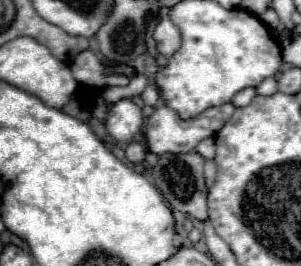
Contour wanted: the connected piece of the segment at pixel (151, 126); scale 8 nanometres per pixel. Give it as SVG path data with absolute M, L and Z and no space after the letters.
M223 104L223 106L217 106L217 108L209 108L209 110L205 110L203 114L195 116L191 120L181 120L177 116L177 112L173 112L171 108L159 106L159 108L155 108L155 112L145 122L145 134L149 138L149 148L155 154L165 154L165 152L185 154L185 152L191 152L203 138L215 136L223 128L223 124L231 118L233 110L235 110L233 104Z

